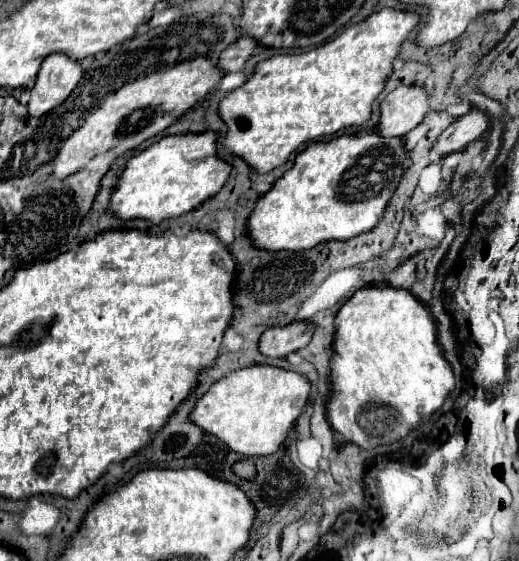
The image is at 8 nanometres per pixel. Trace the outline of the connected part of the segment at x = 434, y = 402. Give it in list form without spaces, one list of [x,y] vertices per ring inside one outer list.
[[[393,286],[361,288],[337,312],[335,328],[335,356],[331,358],[333,388],[327,402],[327,418],[337,438],[343,442],[357,444],[365,450],[395,444],[429,422],[453,392],[453,368],[439,344],[437,322],[433,320],[429,306],[421,304],[411,292]]]

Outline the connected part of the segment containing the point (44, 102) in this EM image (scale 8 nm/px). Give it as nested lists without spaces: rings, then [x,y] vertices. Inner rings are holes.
[[[63,54],[47,56],[37,74],[37,84],[31,90],[31,100],[27,104],[29,116],[41,118],[43,114],[61,106],[61,102],[69,98],[73,88],[77,88],[81,76],[83,68],[79,62]]]

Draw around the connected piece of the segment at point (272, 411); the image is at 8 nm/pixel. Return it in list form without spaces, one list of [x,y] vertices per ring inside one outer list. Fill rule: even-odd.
[[[267,364],[251,366],[217,380],[209,392],[199,398],[191,420],[243,456],[265,456],[277,452],[285,442],[289,430],[307,406],[309,392],[311,382],[305,374]]]

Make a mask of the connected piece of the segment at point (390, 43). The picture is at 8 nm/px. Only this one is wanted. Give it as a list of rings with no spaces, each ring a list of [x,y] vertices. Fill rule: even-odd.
[[[383,8],[309,52],[281,54],[261,62],[255,68],[255,74],[243,86],[219,102],[219,114],[229,126],[225,136],[227,150],[241,156],[257,172],[271,172],[273,168],[283,166],[291,154],[303,148],[303,144],[327,134],[335,134],[345,126],[359,126],[367,122],[373,112],[373,104],[385,90],[387,80],[393,76],[393,62],[399,56],[403,42],[417,24],[419,14],[415,12]]]

